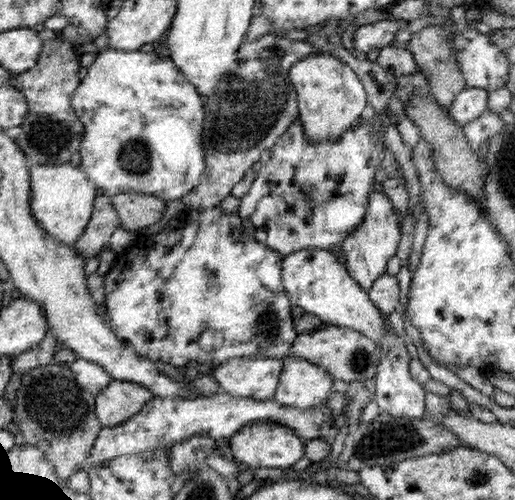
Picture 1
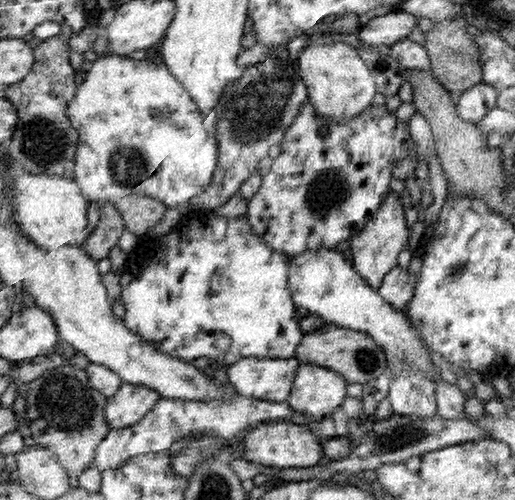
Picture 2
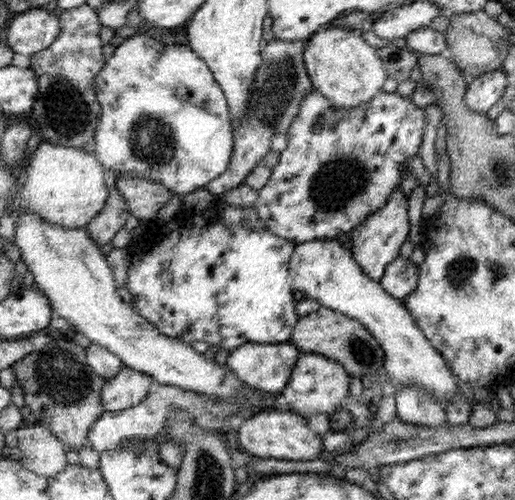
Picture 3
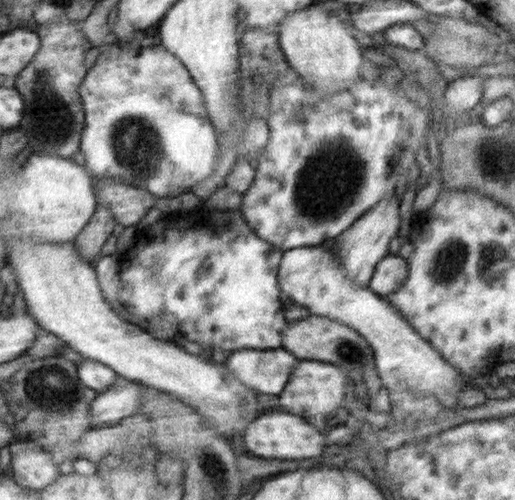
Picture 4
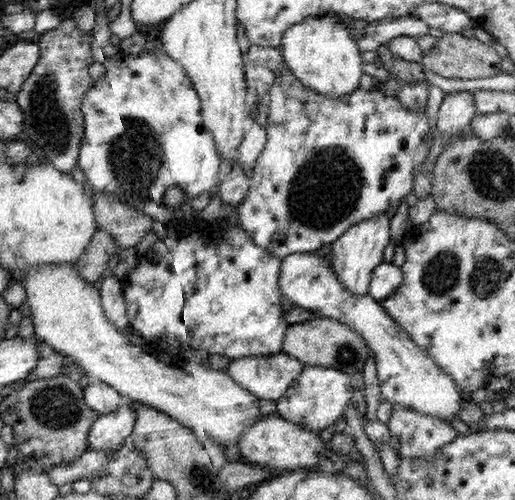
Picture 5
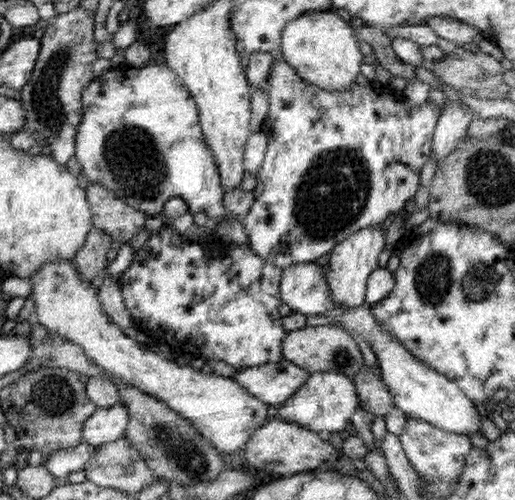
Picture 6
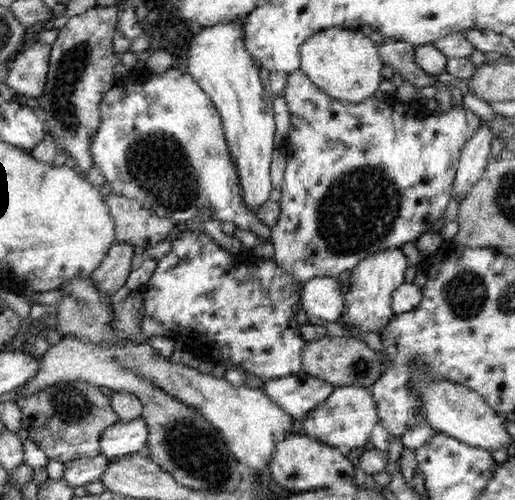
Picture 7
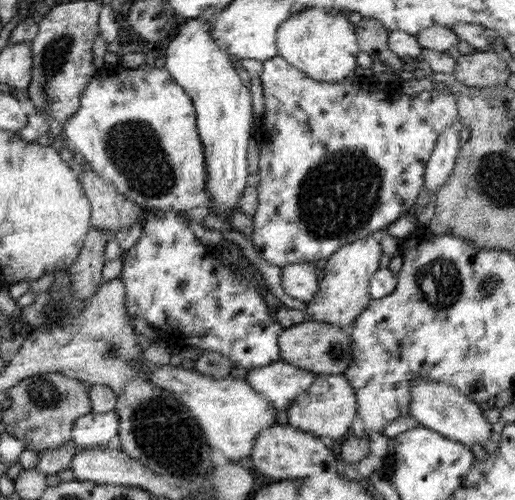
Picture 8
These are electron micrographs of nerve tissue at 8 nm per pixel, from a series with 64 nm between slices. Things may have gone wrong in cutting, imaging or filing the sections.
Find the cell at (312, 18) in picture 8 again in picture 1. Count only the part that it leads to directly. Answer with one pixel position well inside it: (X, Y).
(331, 99)

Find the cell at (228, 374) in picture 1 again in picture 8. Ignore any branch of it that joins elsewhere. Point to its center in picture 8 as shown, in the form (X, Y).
(281, 382)

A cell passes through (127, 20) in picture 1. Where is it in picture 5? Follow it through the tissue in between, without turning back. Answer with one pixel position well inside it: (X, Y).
(153, 3)

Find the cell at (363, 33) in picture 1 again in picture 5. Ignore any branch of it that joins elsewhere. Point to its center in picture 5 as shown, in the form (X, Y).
(375, 34)

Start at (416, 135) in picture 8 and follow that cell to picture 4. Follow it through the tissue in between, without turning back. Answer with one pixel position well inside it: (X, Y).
(331, 158)

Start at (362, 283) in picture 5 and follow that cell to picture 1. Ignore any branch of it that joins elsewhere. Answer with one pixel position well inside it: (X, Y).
(366, 254)

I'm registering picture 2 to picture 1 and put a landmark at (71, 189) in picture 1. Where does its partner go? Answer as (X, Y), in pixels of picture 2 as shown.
(66, 202)

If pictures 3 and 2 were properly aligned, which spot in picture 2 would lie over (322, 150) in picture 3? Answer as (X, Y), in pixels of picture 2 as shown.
(311, 156)

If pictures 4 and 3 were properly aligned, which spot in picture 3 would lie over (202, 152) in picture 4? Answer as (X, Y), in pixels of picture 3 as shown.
(220, 151)

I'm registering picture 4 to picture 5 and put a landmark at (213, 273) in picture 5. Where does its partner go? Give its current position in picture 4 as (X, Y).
(215, 264)

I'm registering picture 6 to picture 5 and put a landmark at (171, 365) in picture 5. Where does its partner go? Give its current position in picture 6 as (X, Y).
(169, 359)

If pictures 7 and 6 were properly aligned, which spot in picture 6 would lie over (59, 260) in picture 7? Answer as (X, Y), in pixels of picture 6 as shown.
(39, 247)

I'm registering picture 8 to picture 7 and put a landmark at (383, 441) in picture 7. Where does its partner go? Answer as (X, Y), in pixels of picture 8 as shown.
(360, 430)

